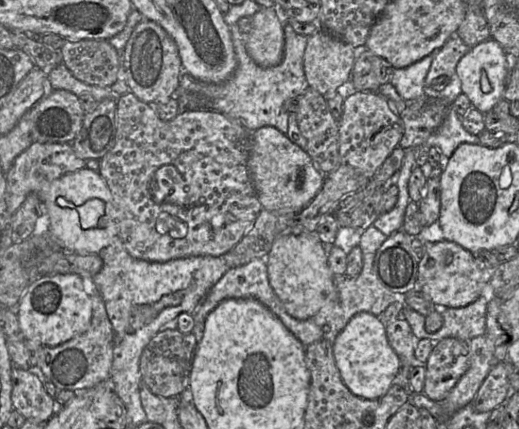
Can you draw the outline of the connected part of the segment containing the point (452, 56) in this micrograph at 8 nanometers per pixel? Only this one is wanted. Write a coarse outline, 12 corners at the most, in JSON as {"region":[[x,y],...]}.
{"region":[[458,36],[435,55],[425,85],[439,93],[451,82],[469,52]]}

